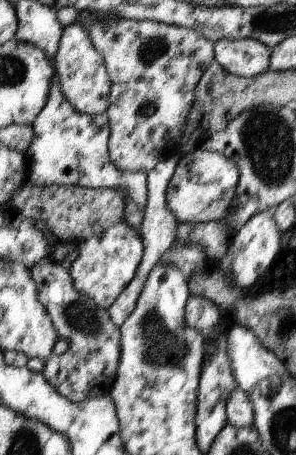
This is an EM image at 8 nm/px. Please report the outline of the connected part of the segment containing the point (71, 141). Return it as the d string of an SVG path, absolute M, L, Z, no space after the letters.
M55 73L49 100L32 124L33 140L25 152L30 170L28 183L37 186L73 185L90 189L118 189L124 193L124 222L139 232L144 218L143 210L148 205L148 174L123 172L116 167L108 150L108 116L102 114L96 117L76 111L67 102L59 86Z

